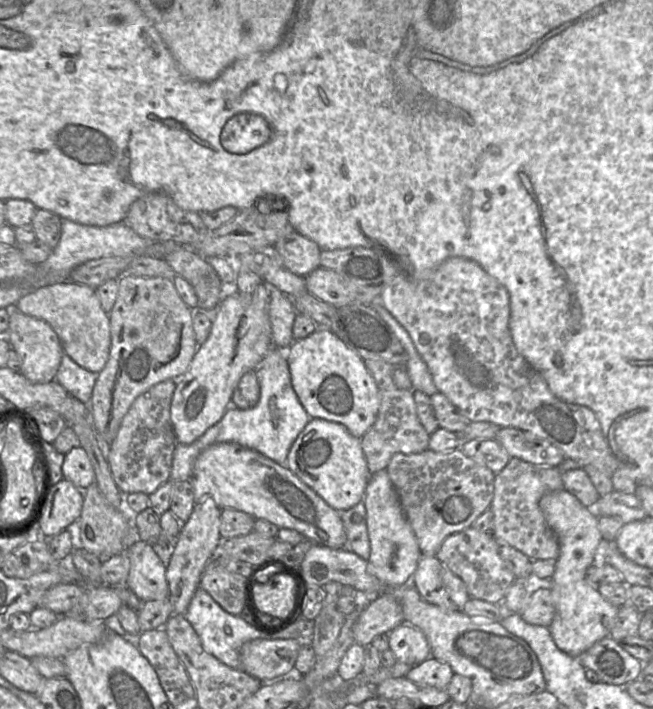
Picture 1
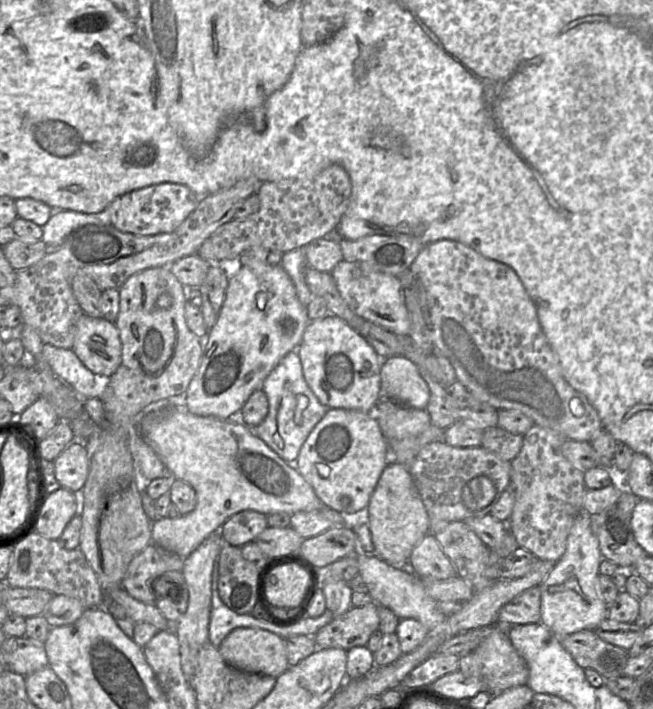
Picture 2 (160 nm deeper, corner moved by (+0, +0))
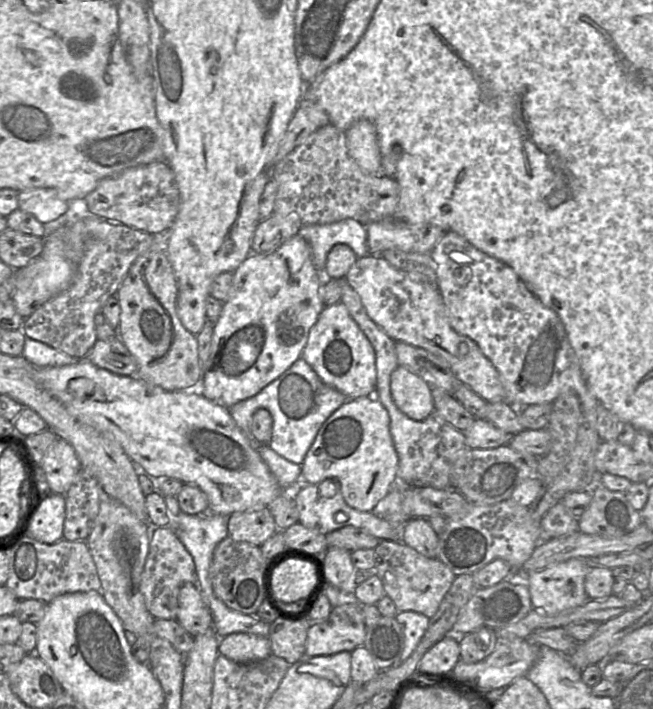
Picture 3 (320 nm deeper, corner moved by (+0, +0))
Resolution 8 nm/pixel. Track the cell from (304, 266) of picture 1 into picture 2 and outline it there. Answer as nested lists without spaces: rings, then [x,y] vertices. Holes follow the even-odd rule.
[[[319,238],[304,246],[307,267],[321,272],[332,272],[343,259],[339,242],[334,239]]]

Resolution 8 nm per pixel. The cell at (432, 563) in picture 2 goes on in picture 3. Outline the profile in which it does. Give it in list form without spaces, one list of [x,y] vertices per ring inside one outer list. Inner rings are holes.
[[[426,518],[409,519],[402,526],[402,542],[425,557],[437,557],[438,535]]]

